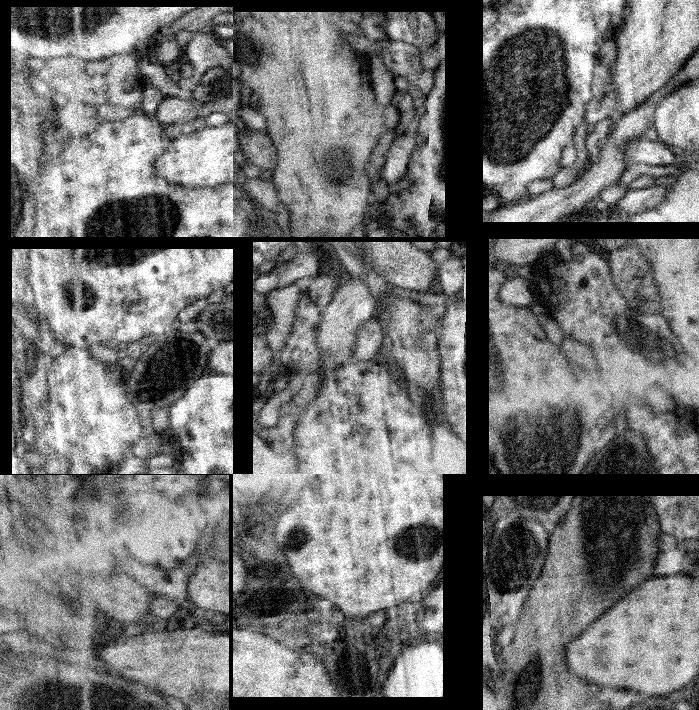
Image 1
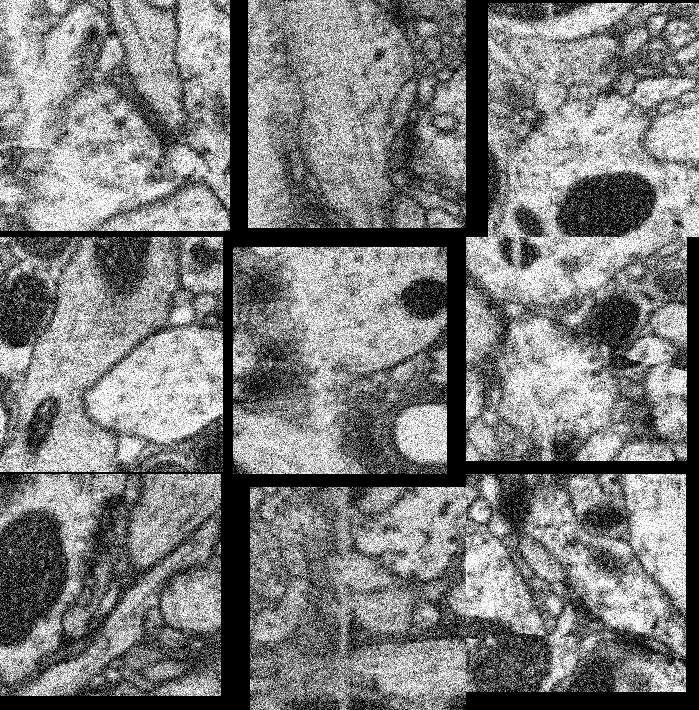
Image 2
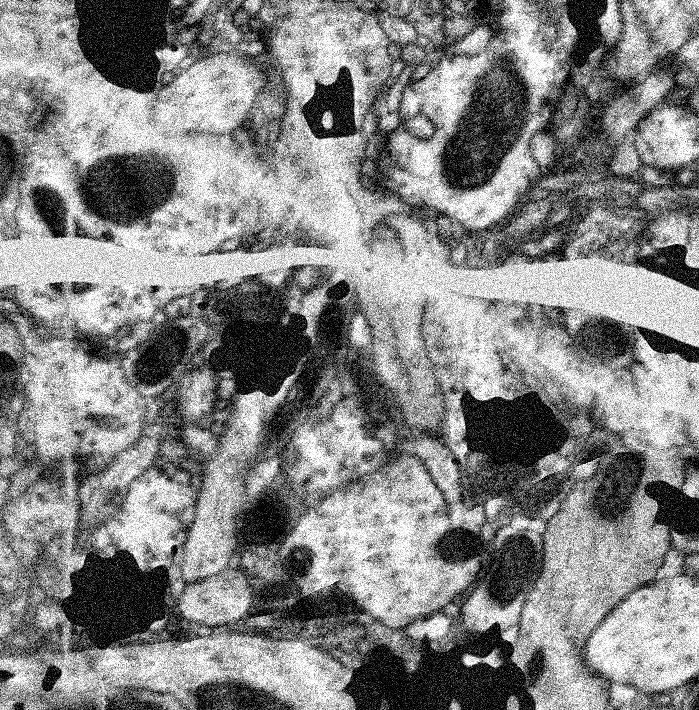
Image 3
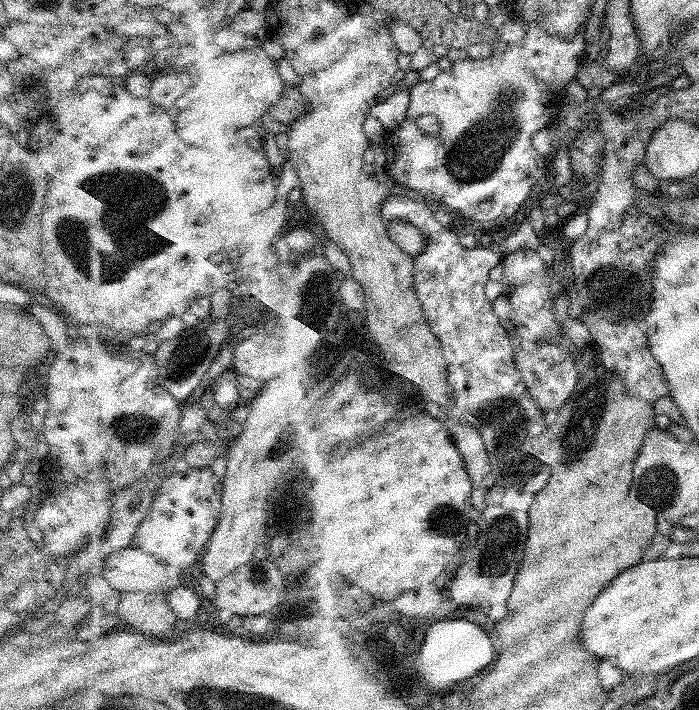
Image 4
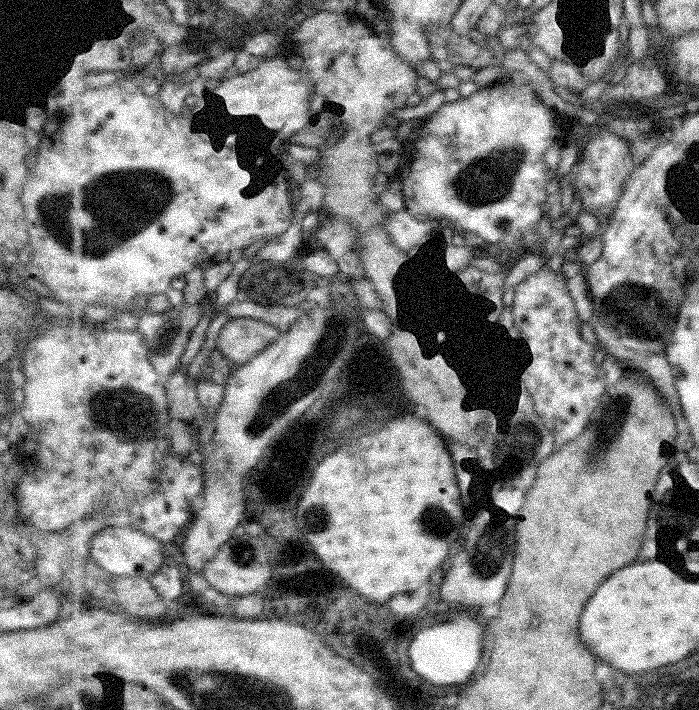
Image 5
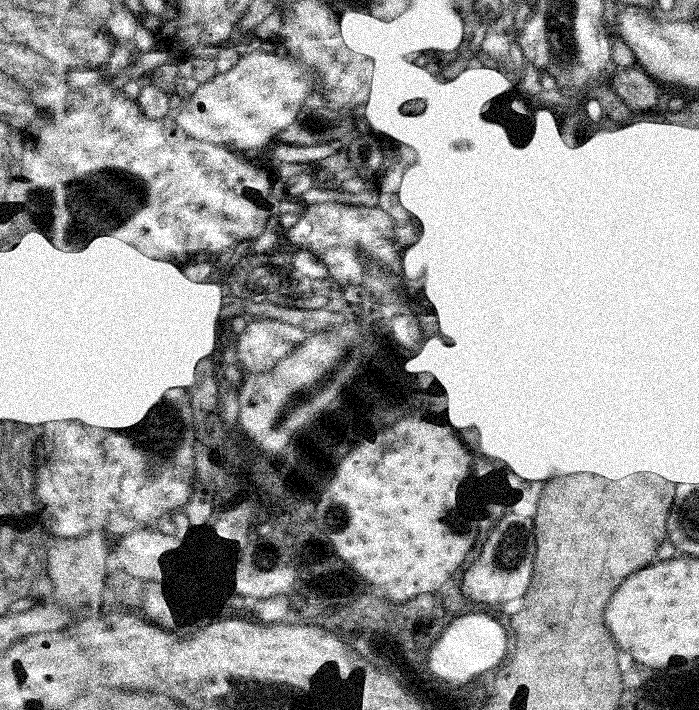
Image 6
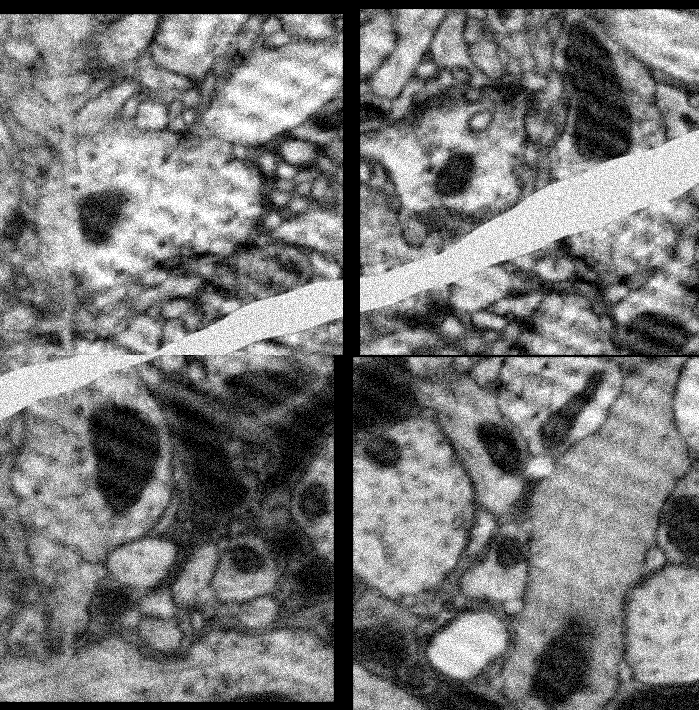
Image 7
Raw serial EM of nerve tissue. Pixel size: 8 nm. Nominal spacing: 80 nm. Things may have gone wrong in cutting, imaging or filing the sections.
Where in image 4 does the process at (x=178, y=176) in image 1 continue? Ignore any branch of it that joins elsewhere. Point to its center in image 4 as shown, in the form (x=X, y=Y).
(x=228, y=94)

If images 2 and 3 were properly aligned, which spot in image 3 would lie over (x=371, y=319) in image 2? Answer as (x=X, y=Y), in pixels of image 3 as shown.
(x=402, y=574)

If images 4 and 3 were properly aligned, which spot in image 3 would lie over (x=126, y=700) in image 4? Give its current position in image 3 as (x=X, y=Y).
(x=133, y=699)

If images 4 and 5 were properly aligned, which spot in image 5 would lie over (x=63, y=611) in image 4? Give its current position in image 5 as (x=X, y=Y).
(x=45, y=589)

